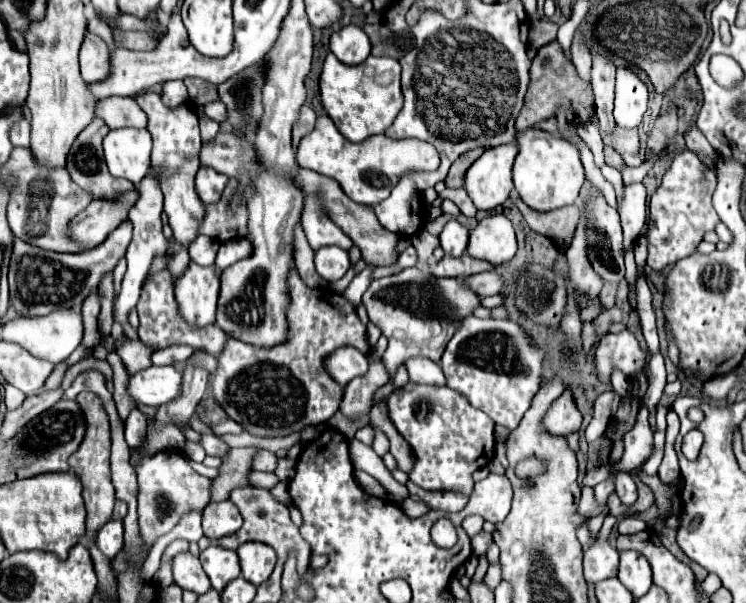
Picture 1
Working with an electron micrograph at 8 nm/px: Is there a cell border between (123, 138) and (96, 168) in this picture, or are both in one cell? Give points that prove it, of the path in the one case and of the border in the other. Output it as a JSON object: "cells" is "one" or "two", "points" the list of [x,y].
{"cells":"two","points":[[111,130],[103,140],[103,154],[109,172],[114,177],[127,179],[137,186]]}

